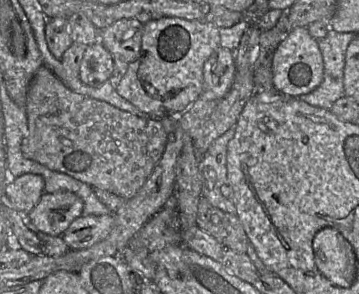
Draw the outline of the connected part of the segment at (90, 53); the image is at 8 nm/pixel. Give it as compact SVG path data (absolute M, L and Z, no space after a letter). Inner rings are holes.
M100 41L86 46L79 77L91 87L100 87L107 80L114 80L113 56Z

